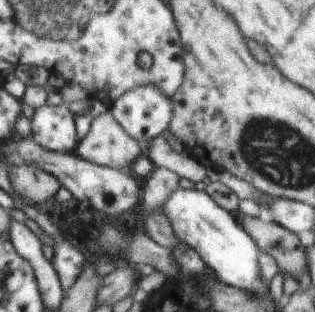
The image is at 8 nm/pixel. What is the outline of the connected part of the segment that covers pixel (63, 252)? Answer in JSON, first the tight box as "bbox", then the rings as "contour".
{"bbox":[20,202,83,290],"contour":[[[24,202],[20,205],[20,210],[25,212],[27,217],[33,219],[42,232],[53,240],[51,266],[57,274],[62,290],[67,290],[82,271],[83,255],[77,247],[67,241],[61,230],[57,228],[58,226],[55,226],[45,213],[39,212],[37,208]]]}

